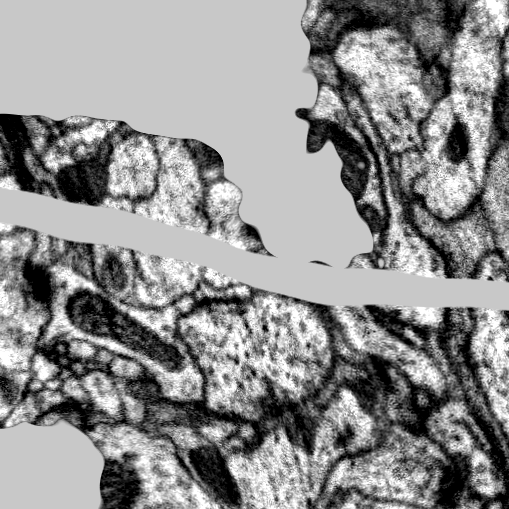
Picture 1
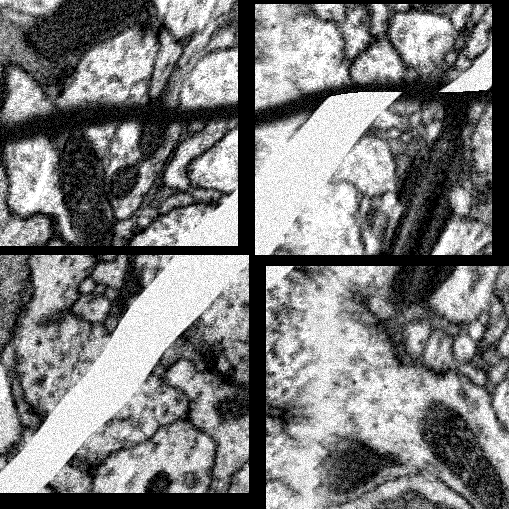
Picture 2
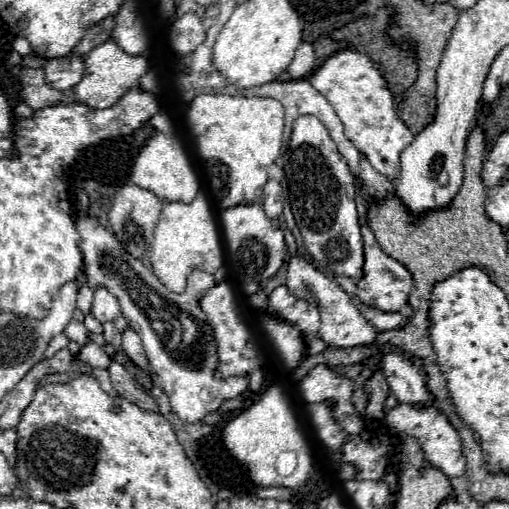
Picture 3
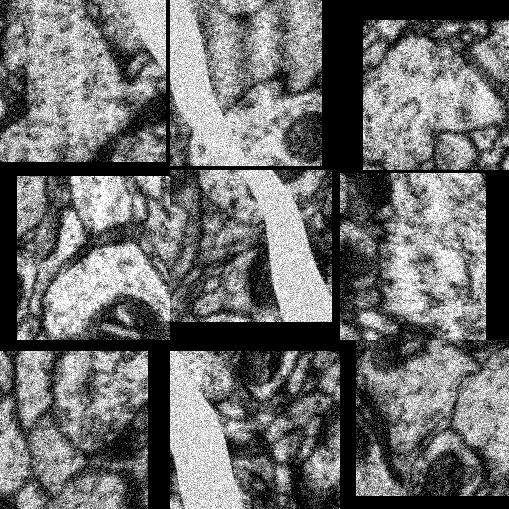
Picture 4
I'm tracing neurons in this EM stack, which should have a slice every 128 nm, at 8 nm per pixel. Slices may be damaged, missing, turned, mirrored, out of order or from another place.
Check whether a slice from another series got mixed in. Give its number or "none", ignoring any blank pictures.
none

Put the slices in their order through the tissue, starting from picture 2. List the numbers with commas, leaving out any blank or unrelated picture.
2, 1, 3, 4

